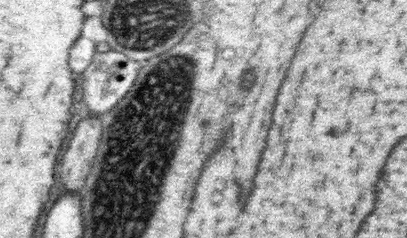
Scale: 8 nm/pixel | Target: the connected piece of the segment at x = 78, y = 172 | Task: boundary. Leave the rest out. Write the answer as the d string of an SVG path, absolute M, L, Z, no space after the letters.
M88 115L74 128L60 164L60 180L67 192L79 192L86 184L104 130L101 119Z

